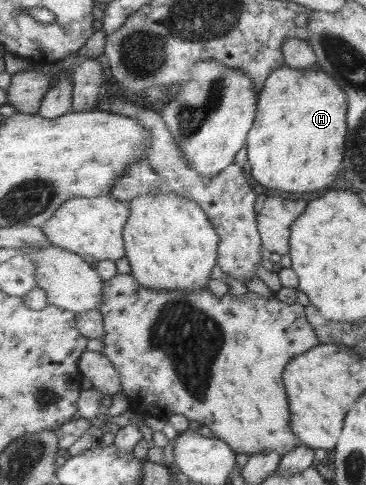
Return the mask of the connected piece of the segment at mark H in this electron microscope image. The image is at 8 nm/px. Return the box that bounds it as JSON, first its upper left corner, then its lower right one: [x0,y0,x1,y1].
[244,63,345,193]

